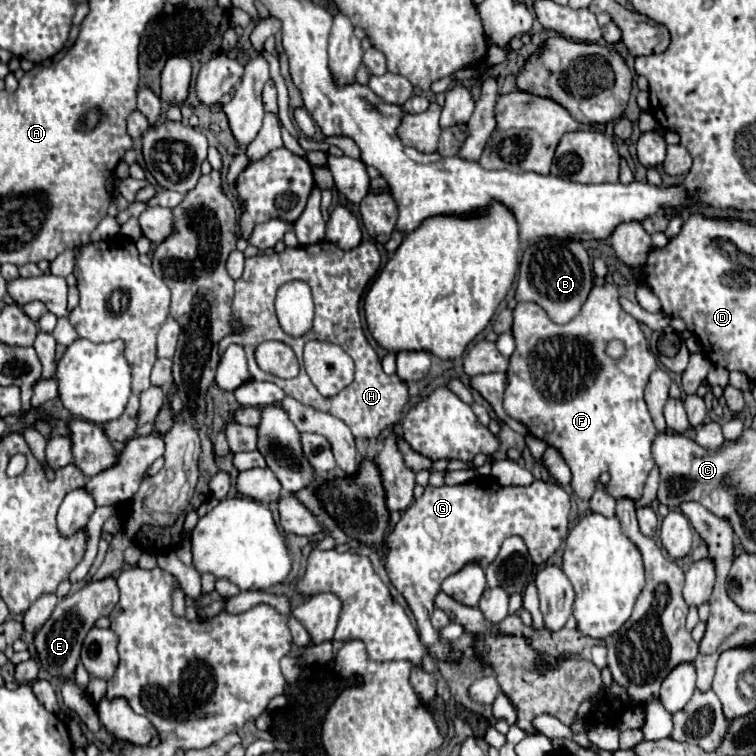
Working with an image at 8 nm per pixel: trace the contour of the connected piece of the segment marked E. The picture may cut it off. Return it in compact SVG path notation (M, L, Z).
M110 575L110 577L104 577L100 581L90 581L80 591L60 599L52 617L46 621L46 625L40 629L40 633L36 633L36 637L34 637L38 657L50 675L60 675L60 677L72 677L74 675L74 669L76 669L78 659L80 659L80 647L82 647L86 633L94 627L94 623L102 615L112 613L114 605L118 603L118 597L120 597L120 593L116 587L116 579Z

